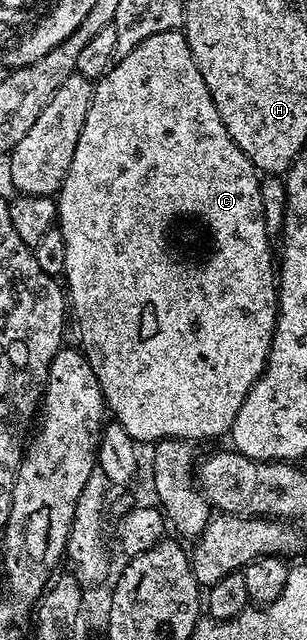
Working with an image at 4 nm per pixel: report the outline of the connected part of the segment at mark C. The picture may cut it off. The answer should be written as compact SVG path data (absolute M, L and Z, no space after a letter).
M182 30L164 31L144 39L130 54L120 67L112 66L106 76L98 80L75 160L57 196L57 227L63 230L61 248L67 255L65 283L69 288L69 307L74 322L75 319L79 322L78 342L93 373L97 373L106 410L115 414L112 415L114 422L120 423L136 444L219 439L222 435L224 438L267 368L275 337L275 318L279 316L277 263L271 260L273 239L266 233L261 175L229 137Z

